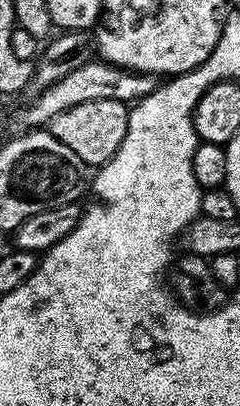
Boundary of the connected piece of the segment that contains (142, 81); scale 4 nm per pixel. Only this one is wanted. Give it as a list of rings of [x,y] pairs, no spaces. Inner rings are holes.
[[[91,60],[83,64],[83,68],[75,68],[75,72],[67,72],[63,80],[51,84],[36,95],[37,99],[21,114],[22,127],[41,128],[53,121],[59,112],[67,112],[67,108],[75,108],[75,104],[87,104],[87,100],[119,100],[126,104],[138,102],[141,98],[156,90],[158,79],[151,74],[141,74],[137,70],[124,70],[114,66],[112,62]]]

